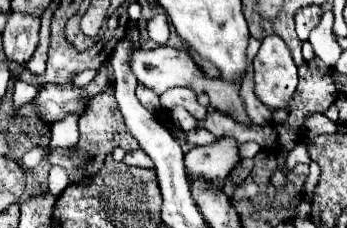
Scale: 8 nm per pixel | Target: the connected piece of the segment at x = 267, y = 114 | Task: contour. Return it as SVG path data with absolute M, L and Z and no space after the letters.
M246 72L240 80L242 84L242 98L246 102L246 110L248 110L248 116L252 118L252 122L256 122L258 126L268 126L272 124L272 112L266 106L260 104L260 100L254 96L254 80L252 80L252 72Z

